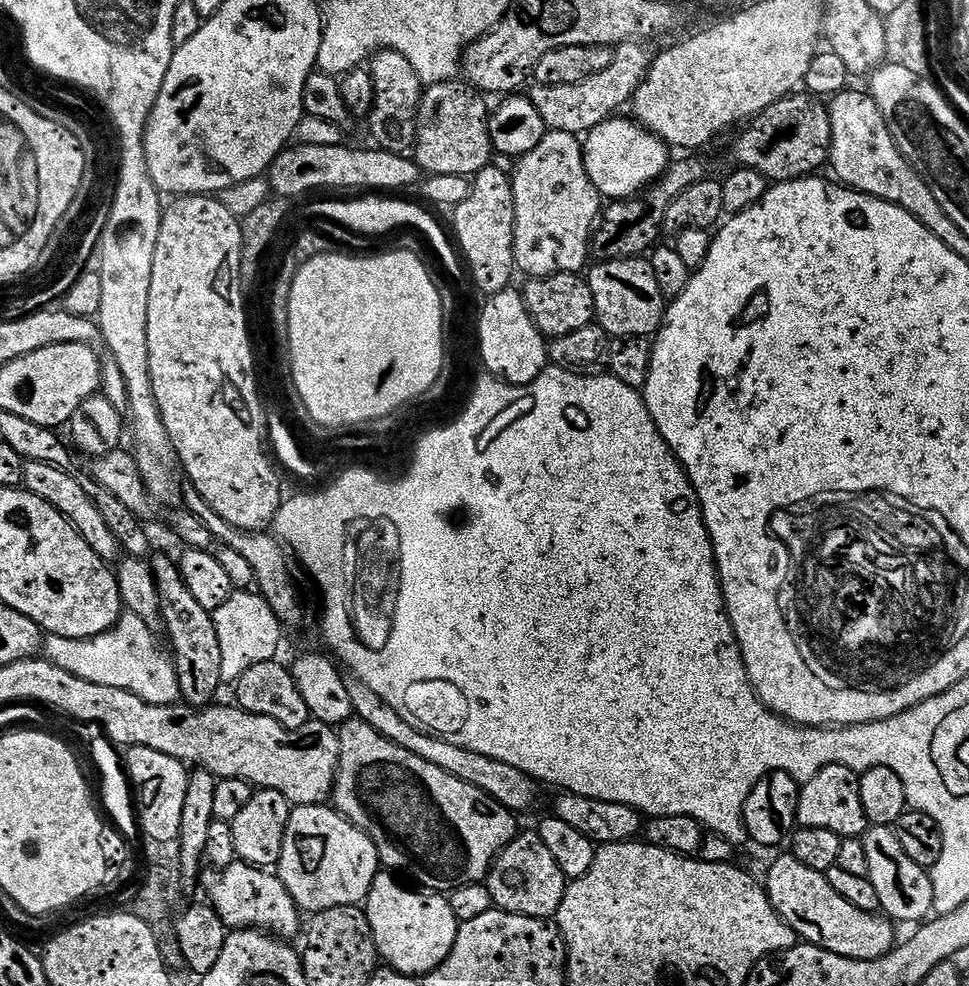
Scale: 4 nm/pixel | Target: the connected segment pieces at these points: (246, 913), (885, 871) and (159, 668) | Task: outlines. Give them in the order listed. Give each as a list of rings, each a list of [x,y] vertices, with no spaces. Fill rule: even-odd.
[[[243,862],[235,863],[221,874],[210,897],[210,903],[224,925],[232,930],[255,926],[260,930],[271,930],[284,938],[292,938],[288,936],[299,930],[302,912],[296,907],[294,898],[280,881],[279,875],[275,871],[249,866]]]
[[[872,826],[862,836],[866,854],[866,865],[869,866],[868,881],[878,890],[878,902],[883,915],[893,921],[923,921],[929,911],[933,911],[936,899],[929,869],[918,866],[902,846],[899,835],[888,826]]]
[[[123,613],[120,619],[111,629],[96,636],[87,636],[82,639],[62,638],[61,635],[47,635],[41,643],[41,657],[59,669],[66,670],[67,673],[74,673],[76,677],[84,681],[94,681],[99,684],[119,685],[122,681],[123,687],[129,692],[133,692],[138,698],[142,698],[151,704],[175,705],[181,699],[180,679],[177,678],[175,661],[171,653],[168,653],[158,644],[154,634],[155,629],[145,623],[141,616],[132,613]]]

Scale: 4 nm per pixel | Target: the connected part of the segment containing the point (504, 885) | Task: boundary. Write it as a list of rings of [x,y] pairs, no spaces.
[[[539,831],[523,832],[499,849],[486,876],[488,893],[492,895],[493,905],[502,912],[533,916],[535,920],[555,917],[566,887],[564,871],[554,862],[554,854],[546,850],[546,842],[542,842]]]

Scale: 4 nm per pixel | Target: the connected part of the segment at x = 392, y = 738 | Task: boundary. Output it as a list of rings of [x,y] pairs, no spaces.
[[[363,680],[356,682],[356,684],[352,682],[348,685],[350,704],[353,713],[356,716],[358,714],[368,724],[369,729],[378,731],[380,735],[386,737],[395,746],[420,755],[422,758],[429,760],[431,764],[436,764],[442,770],[454,774],[460,780],[472,780],[476,778],[476,775],[484,776],[483,787],[501,805],[511,806],[513,809],[528,808],[535,802],[536,792],[532,789],[533,781],[524,773],[516,768],[511,768],[509,764],[499,764],[497,760],[490,760],[487,756],[477,756],[475,752],[467,752],[465,748],[449,744],[439,737],[421,730],[409,719],[394,711],[380,696],[374,694]]]

